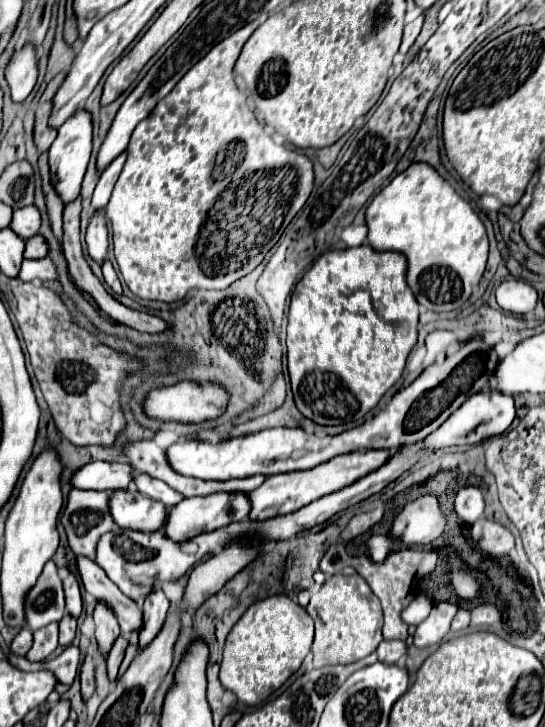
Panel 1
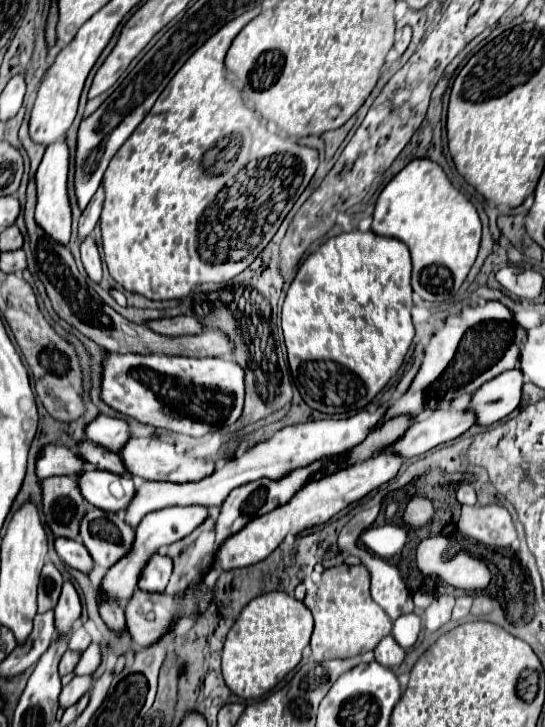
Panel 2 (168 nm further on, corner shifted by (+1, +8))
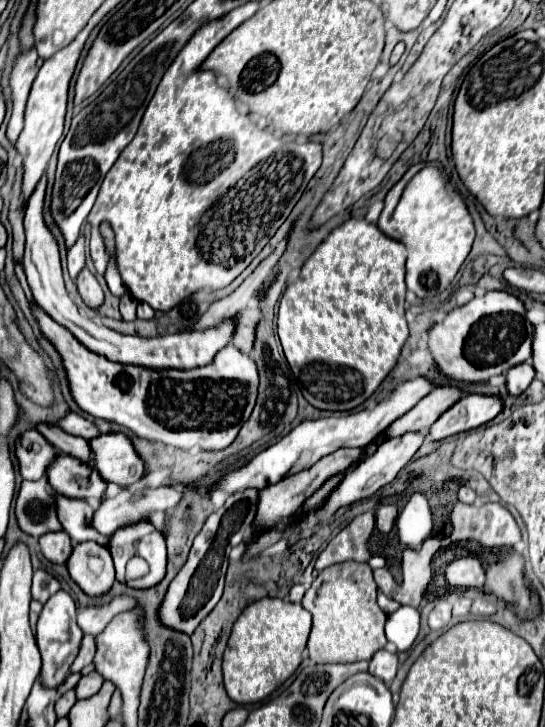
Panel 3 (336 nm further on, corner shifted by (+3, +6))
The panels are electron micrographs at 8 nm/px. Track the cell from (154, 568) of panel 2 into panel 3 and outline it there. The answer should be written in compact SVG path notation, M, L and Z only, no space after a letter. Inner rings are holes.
M141 520L137 524L131 524L131 526L125 526L125 528L119 528L113 538L109 540L109 552L113 556L113 564L115 564L115 578L131 588L149 588L153 584L157 584L163 576L165 576L165 566L167 566L167 548L165 548L165 538L161 534L161 530L157 530L153 526L151 520ZM131 556L141 556L147 560L149 564L149 572L143 576L143 578L137 578L137 580L127 580L125 578L125 564Z

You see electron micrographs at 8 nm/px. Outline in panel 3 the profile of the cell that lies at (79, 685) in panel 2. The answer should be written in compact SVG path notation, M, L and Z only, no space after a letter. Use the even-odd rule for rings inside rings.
M91 672L91 674L85 674L81 680L79 680L79 684L77 684L77 698L81 700L81 698L91 698L93 694L97 694L99 690L101 690L101 686L103 686L103 682L105 682L105 678L99 674L99 672Z

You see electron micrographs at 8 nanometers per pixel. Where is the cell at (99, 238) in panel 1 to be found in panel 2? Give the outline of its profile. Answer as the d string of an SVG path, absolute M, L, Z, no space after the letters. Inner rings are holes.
M87 236L85 242L81 244L81 260L83 260L83 266L89 274L89 278L99 282L101 274L103 274L103 262L101 262L101 256L99 256L97 240L93 236Z

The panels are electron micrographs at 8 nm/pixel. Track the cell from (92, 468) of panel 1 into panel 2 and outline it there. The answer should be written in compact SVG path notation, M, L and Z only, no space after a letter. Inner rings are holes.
M45 446L39 460L37 460L37 476L79 476L85 472L87 462L81 458L79 452L73 452L65 446Z

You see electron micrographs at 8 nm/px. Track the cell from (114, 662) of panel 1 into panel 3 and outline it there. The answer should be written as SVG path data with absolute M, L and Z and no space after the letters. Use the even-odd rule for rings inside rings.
M91 540L75 544L65 566L69 570L69 576L89 596L105 594L115 582L111 554L105 546Z

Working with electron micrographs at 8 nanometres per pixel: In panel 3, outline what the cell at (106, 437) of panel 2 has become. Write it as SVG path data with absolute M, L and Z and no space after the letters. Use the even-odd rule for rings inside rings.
M69 412L61 420L57 420L57 426L63 428L67 434L73 434L73 436L79 436L79 438L85 438L85 440L91 440L91 438L99 436L93 422L89 422L87 418L83 418L79 414L73 414L73 412Z

